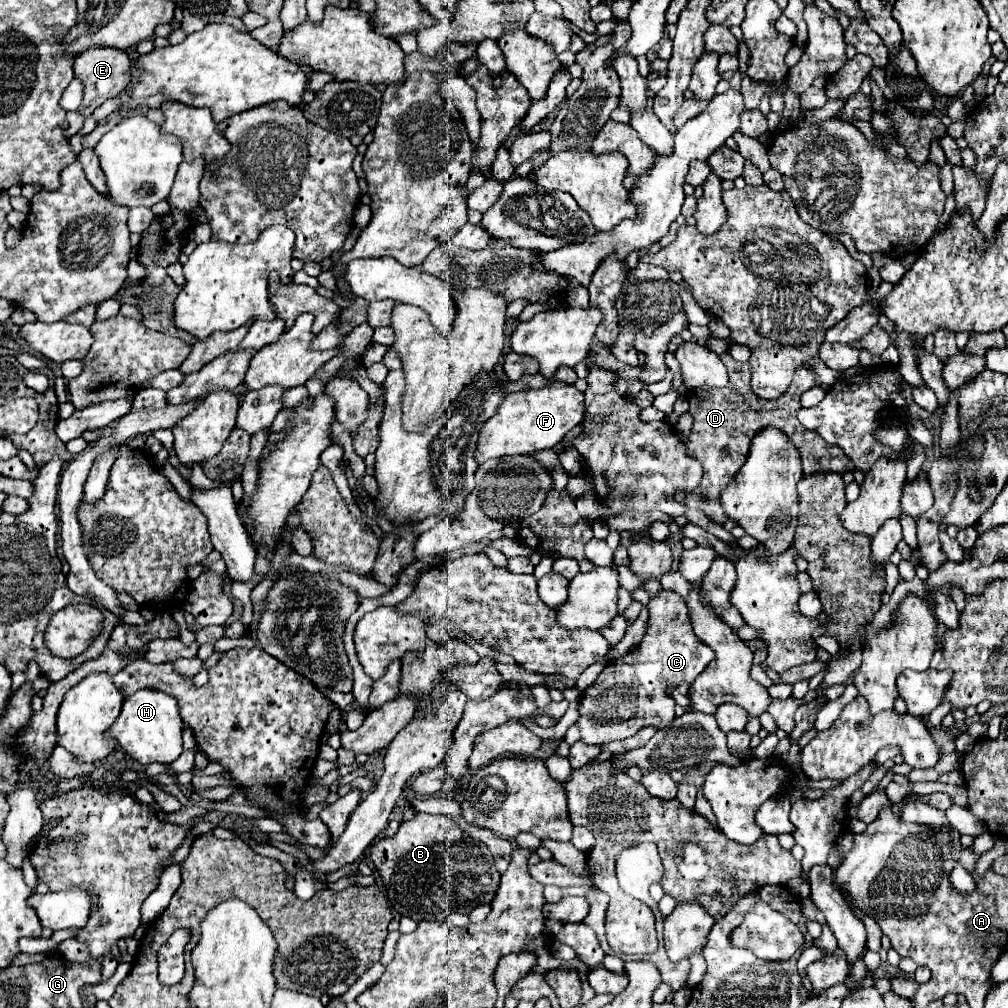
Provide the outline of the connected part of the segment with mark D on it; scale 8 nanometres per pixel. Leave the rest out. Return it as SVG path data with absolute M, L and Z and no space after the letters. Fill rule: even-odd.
M733 362L729 364L729 384L725 388L697 390L697 392L689 392L687 396L691 406L689 414L693 416L693 428L685 446L687 446L687 454L691 458L697 458L703 466L703 480L697 488L703 500L697 504L697 508L703 510L715 522L725 522L725 516L719 504L719 496L723 488L733 480L733 476L745 464L753 436L767 426L773 426L785 432L787 440L799 450L803 464L811 464L811 468L831 470L837 474L853 472L853 462L845 456L845 452L841 452L837 446L827 446L821 440L821 436L801 428L801 422L797 420L797 412L803 408L797 402L801 392L793 390L783 394L777 400L761 400L759 396L753 396L753 390L749 388L749 384L751 384L749 364Z

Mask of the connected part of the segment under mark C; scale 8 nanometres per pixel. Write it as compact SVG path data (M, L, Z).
M661 590L659 596L655 596L649 602L649 622L643 640L639 642L639 648L635 648L631 654L609 662L599 678L583 692L581 704L579 704L579 732L581 732L581 742L585 744L595 744L603 746L615 740L629 738L637 734L643 726L655 726L655 728L665 728L671 724L675 718L675 702L665 694L665 688L677 686L677 684L693 684L693 680L707 668L707 664L713 660L713 650L707 644L701 644L697 640L691 620L689 620L689 610L683 598L679 598L671 590Z

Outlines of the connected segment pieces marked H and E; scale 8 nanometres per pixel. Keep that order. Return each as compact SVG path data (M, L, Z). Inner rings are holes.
M139 690L133 696L123 700L123 708L113 728L109 728L111 738L119 742L119 746L139 764L147 766L153 762L171 764L183 752L183 720L179 716L177 700L165 692L157 690Z
M91 48L89 52L83 52L75 58L73 70L75 78L83 84L83 102L77 112L85 118L89 118L93 110L99 108L105 100L115 98L119 92L123 92L131 80L131 60L127 52L121 52L117 48Z

